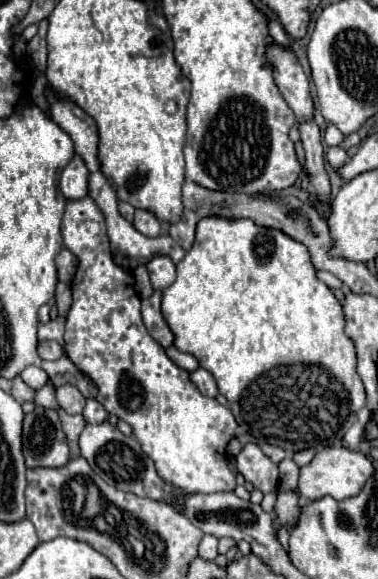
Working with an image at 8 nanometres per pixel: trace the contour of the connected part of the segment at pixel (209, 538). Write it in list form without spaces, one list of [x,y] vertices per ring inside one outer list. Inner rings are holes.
[[[204,535],[204,539],[200,541],[198,555],[200,555],[202,559],[208,559],[208,561],[216,559],[216,555],[218,555],[218,537],[214,537],[214,535]]]

